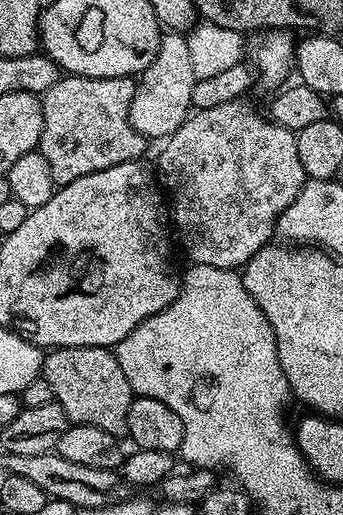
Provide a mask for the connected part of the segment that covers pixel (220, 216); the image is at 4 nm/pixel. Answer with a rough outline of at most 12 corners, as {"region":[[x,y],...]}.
{"region":[[240,99],[157,157],[181,249],[240,270],[306,183],[297,139]]}

